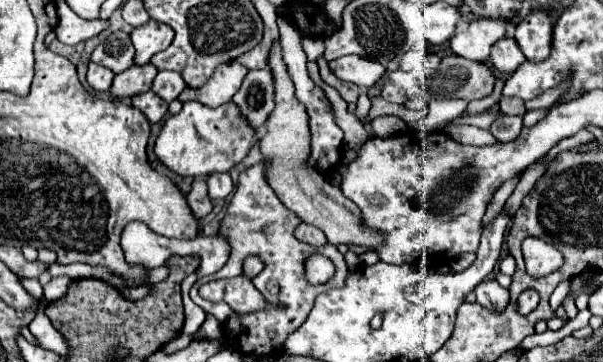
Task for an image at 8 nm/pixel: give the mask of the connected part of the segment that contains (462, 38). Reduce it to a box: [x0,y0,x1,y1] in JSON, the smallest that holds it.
[450,18,506,62]

